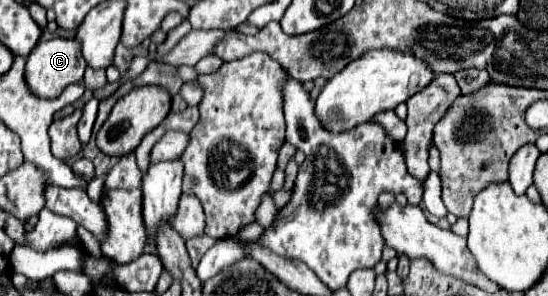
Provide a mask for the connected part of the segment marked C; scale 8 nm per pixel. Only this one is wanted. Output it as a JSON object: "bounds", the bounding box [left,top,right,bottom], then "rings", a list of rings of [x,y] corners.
{"bounds":[25,38,85,98],"rings":[[[51,38],[47,42],[39,42],[35,50],[27,58],[27,72],[25,78],[29,82],[29,88],[39,98],[57,98],[65,86],[77,84],[83,80],[85,72],[85,58],[81,54],[81,42],[75,38]]]}

